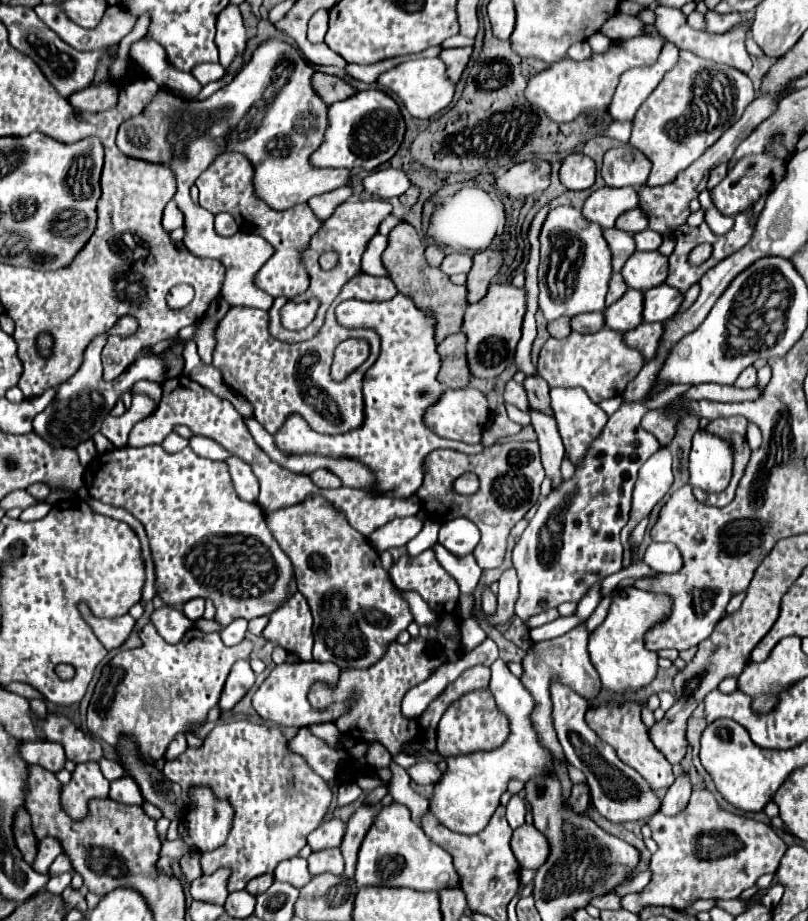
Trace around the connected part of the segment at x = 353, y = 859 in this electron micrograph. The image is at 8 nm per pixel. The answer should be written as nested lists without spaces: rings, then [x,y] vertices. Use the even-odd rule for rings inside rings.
[[[363,804],[347,822],[347,832],[341,842],[341,854],[345,858],[345,878],[353,878],[355,874],[355,864],[357,864],[357,852],[359,846],[369,830],[369,826],[375,820],[375,814],[379,814],[381,806],[371,806]]]

